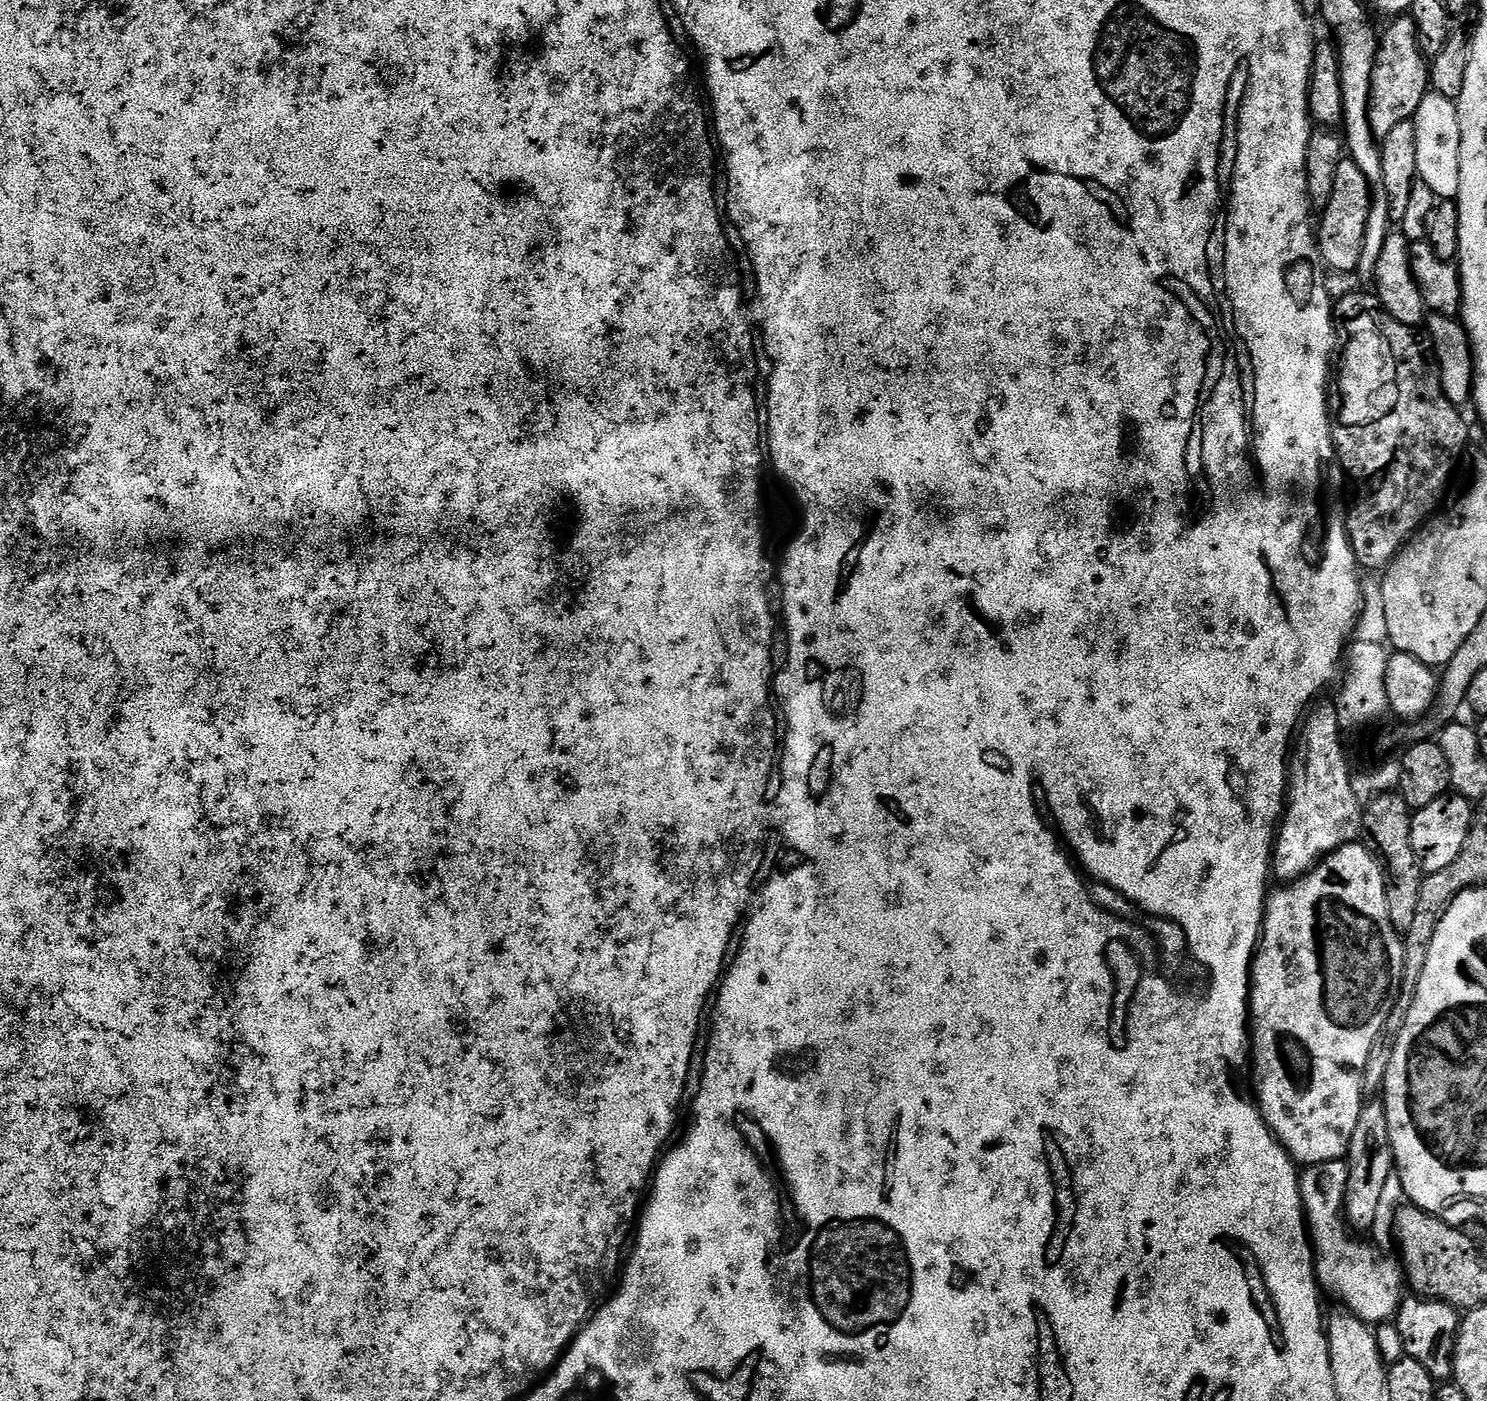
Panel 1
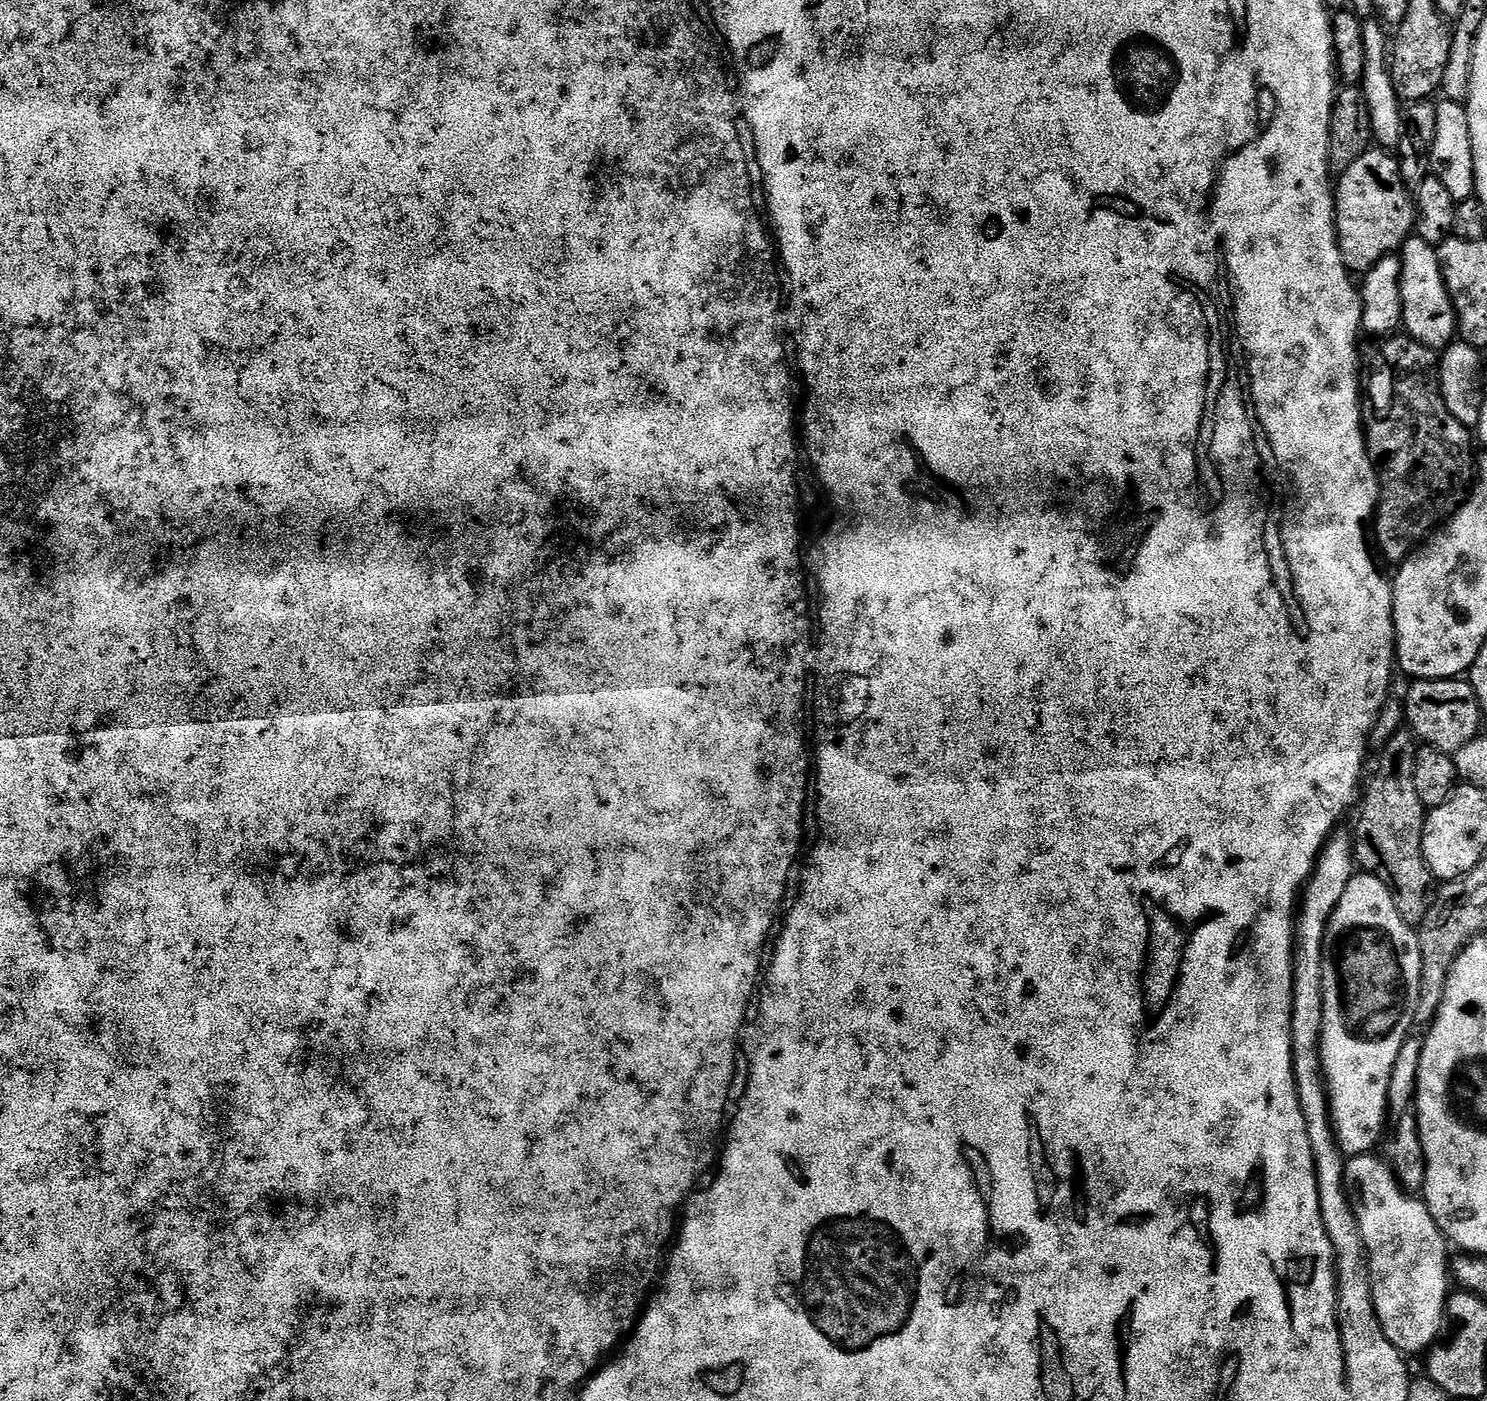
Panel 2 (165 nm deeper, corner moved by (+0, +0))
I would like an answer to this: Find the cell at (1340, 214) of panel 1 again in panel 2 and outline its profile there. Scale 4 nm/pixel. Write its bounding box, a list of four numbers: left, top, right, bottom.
[1334,146,1416,273]

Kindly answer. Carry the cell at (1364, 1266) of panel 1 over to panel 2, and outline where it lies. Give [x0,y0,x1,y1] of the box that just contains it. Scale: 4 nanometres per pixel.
[1344,1154,1450,1354]

